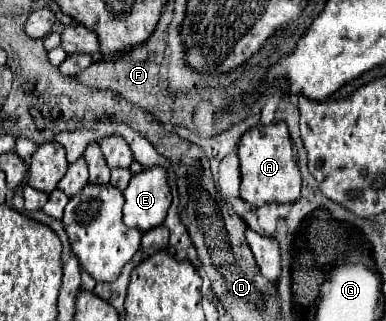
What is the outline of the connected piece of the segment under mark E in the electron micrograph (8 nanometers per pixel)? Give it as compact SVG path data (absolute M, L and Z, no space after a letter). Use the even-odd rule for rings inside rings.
M159 166L135 174L123 192L123 222L129 228L147 232L163 224L171 206L171 190L167 184L167 172Z

